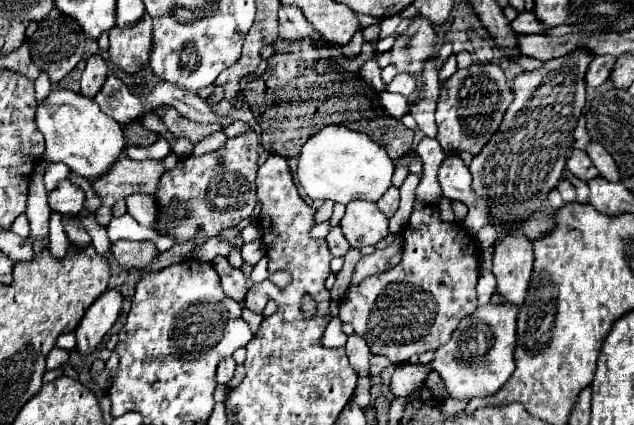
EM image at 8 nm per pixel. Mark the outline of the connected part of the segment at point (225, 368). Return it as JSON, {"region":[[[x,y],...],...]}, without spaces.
{"region":[[[226,358],[218,364],[218,370],[216,370],[216,380],[218,384],[228,384],[230,378],[234,376],[234,368],[236,368],[236,362],[234,358]]]}

